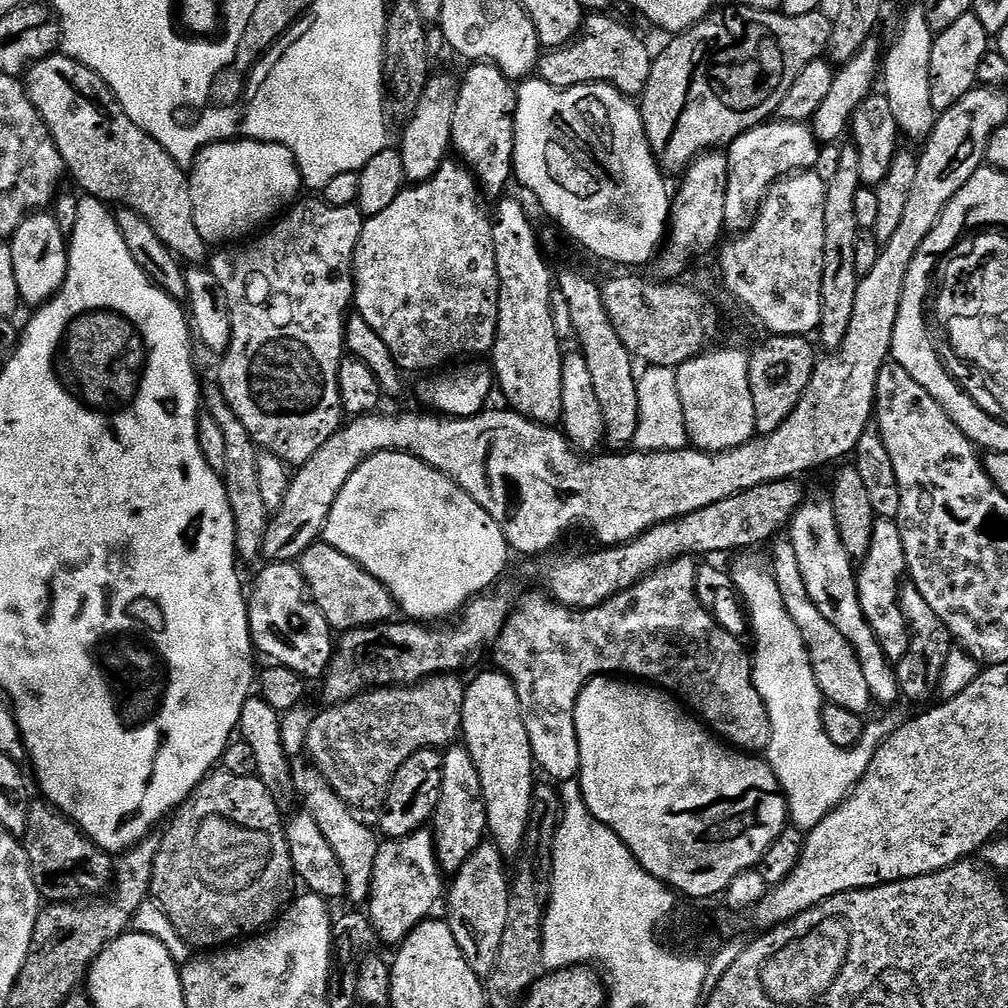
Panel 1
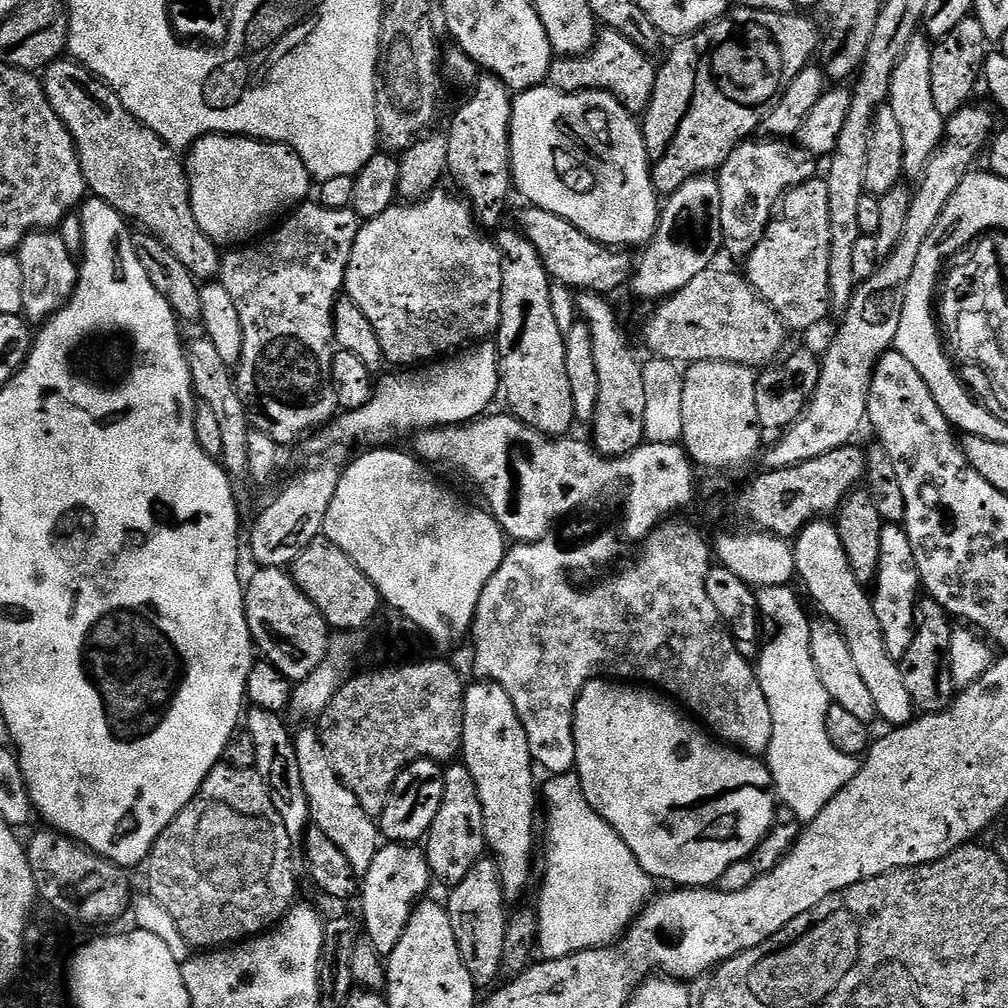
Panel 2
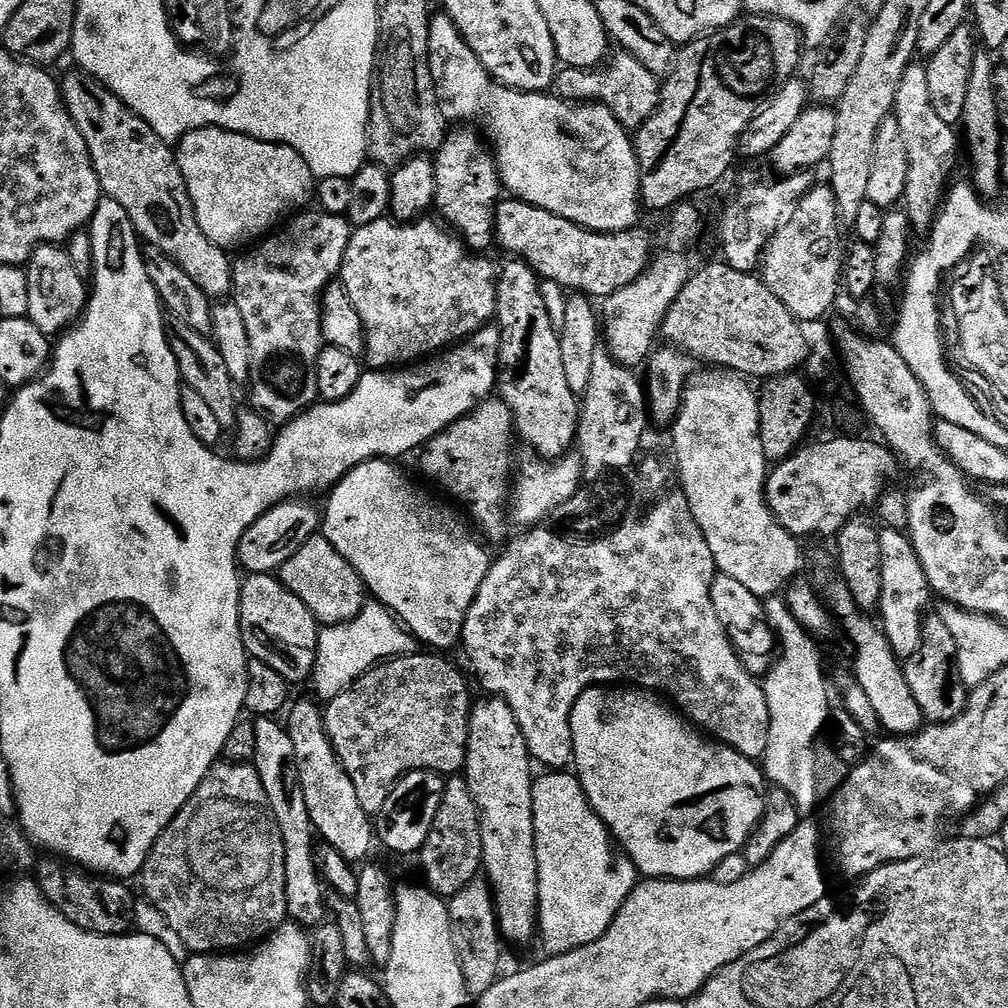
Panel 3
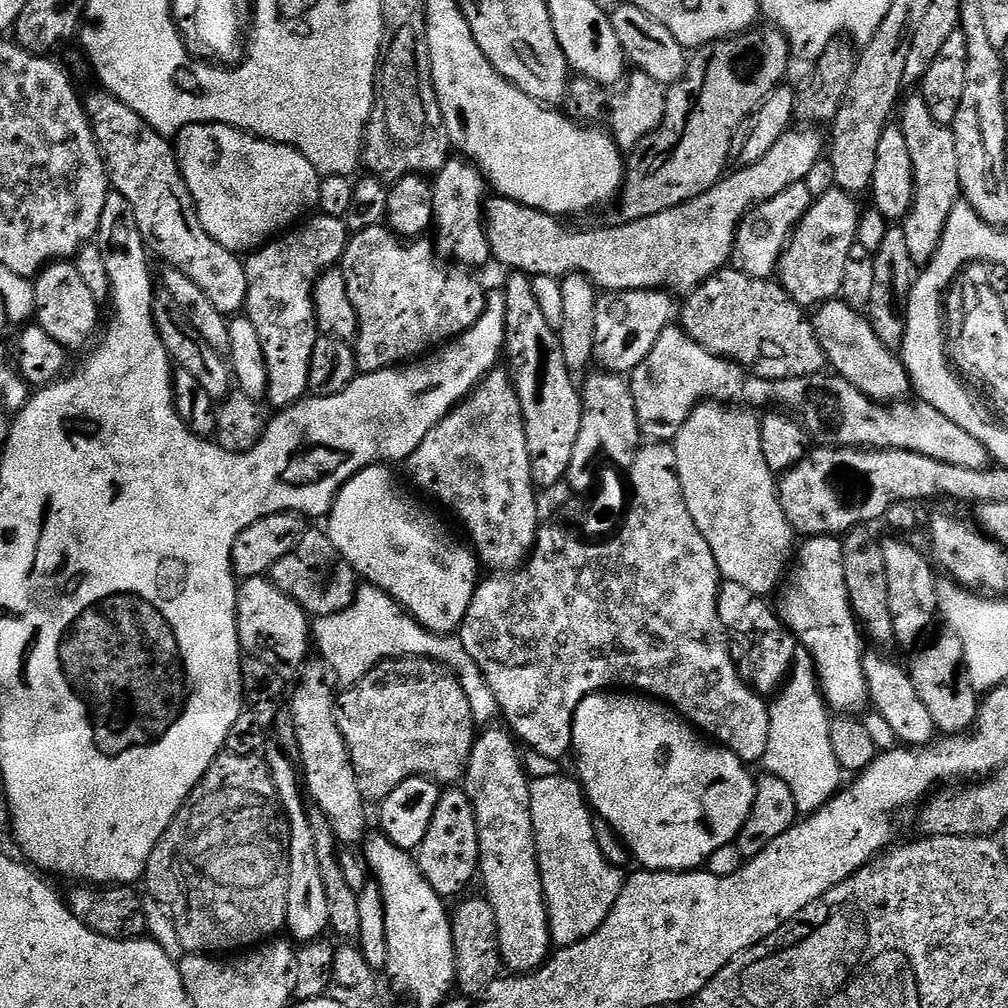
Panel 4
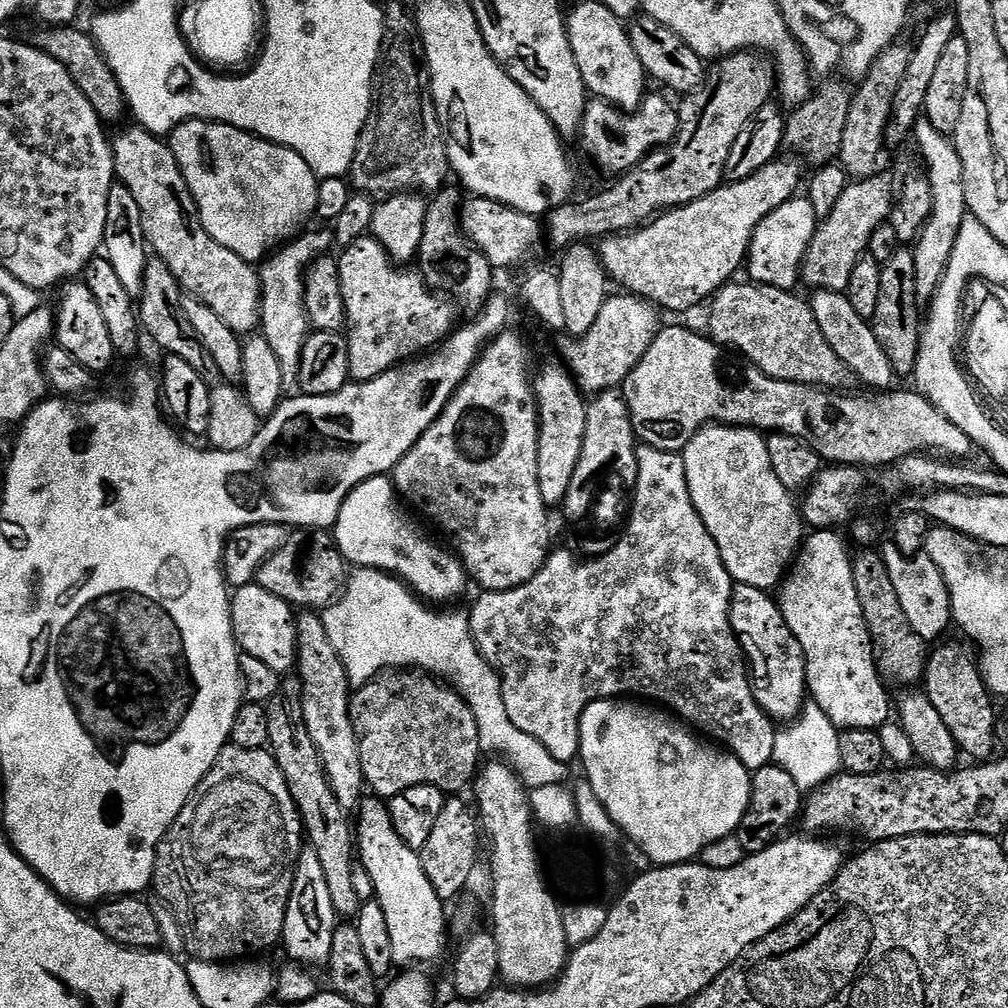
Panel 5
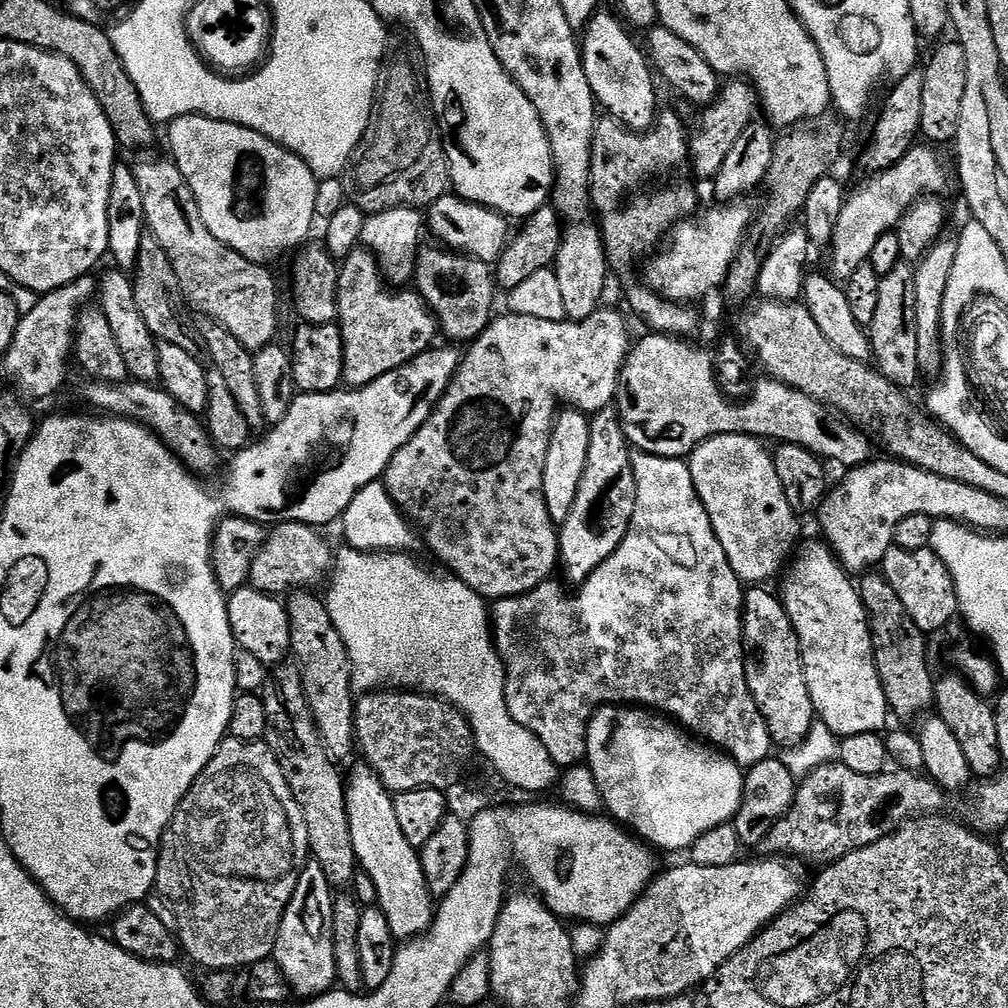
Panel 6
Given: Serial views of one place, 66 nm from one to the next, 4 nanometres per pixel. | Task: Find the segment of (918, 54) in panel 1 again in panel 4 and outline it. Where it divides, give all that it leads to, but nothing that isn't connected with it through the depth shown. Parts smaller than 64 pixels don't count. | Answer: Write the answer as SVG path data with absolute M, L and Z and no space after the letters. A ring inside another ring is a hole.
M916 94L907 100L908 97L899 109L898 123L902 134L906 134L906 146L909 147L914 162L912 173L916 178L916 197L902 227L906 234L906 247L910 249L914 262L917 266L927 266L938 254L950 214L962 200L958 176L958 146L954 142L951 127L934 119L923 95Z

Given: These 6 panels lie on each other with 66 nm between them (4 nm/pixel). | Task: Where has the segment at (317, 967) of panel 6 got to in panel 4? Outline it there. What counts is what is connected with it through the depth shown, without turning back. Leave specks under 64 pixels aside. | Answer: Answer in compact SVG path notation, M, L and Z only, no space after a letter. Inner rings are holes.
M269 751L266 756L268 775L271 776L276 787L276 797L284 815L288 817L288 861L290 862L290 890L288 891L288 922L287 931L292 931L291 939L311 942L321 939L329 931L328 919L330 906L326 906L326 886L322 882L320 863L316 853L316 830L314 820L308 817L304 809L304 800L300 797L299 784L302 780L296 777L298 768L292 765L292 760L287 751Z

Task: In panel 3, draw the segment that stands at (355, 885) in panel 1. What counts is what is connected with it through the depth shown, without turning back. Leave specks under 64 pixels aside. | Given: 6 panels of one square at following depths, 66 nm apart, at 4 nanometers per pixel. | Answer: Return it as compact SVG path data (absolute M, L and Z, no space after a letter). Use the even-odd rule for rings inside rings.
M315 699L312 700L300 700L297 704L295 701L287 713L288 720L286 719L290 742L294 742L294 758L298 762L298 778L306 798L306 810L310 810L313 829L323 843L334 846L334 850L338 850L342 858L350 862L364 862L369 859L368 851L372 848L372 840L374 844L374 824L370 819L370 813L362 810L362 802L358 802L358 790L354 790L354 782L350 780L350 774L344 769L328 737L321 705Z

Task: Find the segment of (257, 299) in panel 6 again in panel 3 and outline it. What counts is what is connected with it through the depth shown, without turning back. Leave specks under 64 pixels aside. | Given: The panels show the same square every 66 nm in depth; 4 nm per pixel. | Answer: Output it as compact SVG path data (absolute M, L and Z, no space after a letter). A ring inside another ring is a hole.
M73 70L65 80L59 81L59 86L70 118L74 118L78 130L82 130L82 138L86 138L101 193L126 210L130 222L136 228L137 236L145 245L162 250L162 254L174 258L174 262L178 262L178 266L182 266L182 270L186 270L186 274L190 274L190 278L194 278L194 282L198 282L198 286L202 286L202 290L210 298L227 297L224 295L233 291L233 261L228 260L229 253L225 249L210 242L210 238L202 234L202 226L198 226L196 211L186 190L186 182L176 161L173 145L154 134L146 121L138 118L138 114L131 112L106 85L100 84L88 73Z

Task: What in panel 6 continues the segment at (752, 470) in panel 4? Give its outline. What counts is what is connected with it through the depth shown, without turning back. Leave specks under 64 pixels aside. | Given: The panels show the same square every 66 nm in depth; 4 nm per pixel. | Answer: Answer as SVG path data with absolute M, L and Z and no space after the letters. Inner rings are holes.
M742 434L709 436L707 440L696 445L687 461L690 474L694 478L694 486L698 490L698 498L702 506L706 506L706 514L710 514L710 526L714 526L718 542L722 542L722 550L726 552L731 569L746 584L768 582L764 580L770 579L779 569L779 572L783 569L801 539L801 517L790 506L790 502L786 502L782 482L778 482L778 470L772 461L773 453L767 452L764 448L767 447L754 436Z

